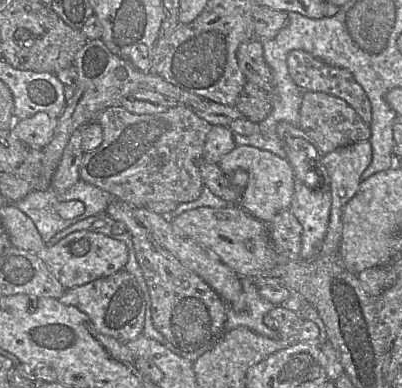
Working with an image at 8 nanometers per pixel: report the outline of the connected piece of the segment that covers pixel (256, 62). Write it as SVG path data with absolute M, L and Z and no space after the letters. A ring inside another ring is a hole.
M255 37L242 42L236 55L239 68L247 81L272 94L274 89L272 71L264 59L261 40Z

